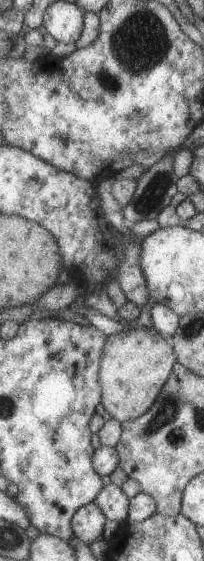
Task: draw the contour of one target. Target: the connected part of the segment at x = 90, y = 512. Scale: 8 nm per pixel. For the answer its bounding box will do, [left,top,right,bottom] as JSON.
[71,501,106,544]

